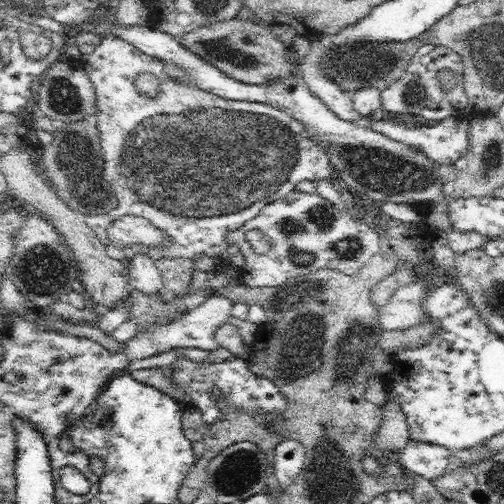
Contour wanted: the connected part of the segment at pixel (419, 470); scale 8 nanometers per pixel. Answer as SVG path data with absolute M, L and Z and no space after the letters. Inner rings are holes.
M410 439L400 453L399 464L411 474L431 480L446 472L449 456L445 446Z

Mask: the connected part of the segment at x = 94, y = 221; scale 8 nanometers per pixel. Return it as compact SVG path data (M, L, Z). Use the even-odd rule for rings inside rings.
M104 35L101 38L101 43L97 46L96 50L81 56L80 63L84 67L90 82L94 85L94 93L96 93L96 109L98 112L94 114L97 118L97 127L100 135L100 144L103 150L104 166L102 168L104 180L110 182L114 189L116 199L118 199L118 206L112 209L112 212L106 213L105 215L82 214L84 222L97 234L97 237L105 244L107 253L115 259L127 258L131 260L132 256L137 254L148 255L153 261L164 258L186 258L194 259L195 256L211 256L212 258L219 256L226 252L228 248L228 241L226 241L226 234L232 232L232 230L238 230L240 226L244 226L244 222L251 218L254 218L266 204L276 202L277 200L283 199L290 191L293 191L298 183L302 180L330 180L332 181L335 177L334 168L331 166L329 154L326 152L321 142L316 142L309 137L306 132L305 126L298 122L295 118L292 118L286 112L282 112L278 108L274 108L269 104L263 102L248 102L246 100L240 102L232 102L232 100L224 100L224 98L218 98L214 94L204 92L200 87L196 85L182 85L173 82L170 77L165 74L164 65L162 61L157 57L153 57L137 50L132 43L121 39L118 35ZM151 73L154 74L159 81L159 94L154 97L148 97L144 93L140 93L136 89L135 81L140 74ZM198 112L210 112L210 116L190 116L190 114L198 114ZM124 214L141 216L148 219L152 225L160 227L168 237L168 245L161 248L156 246L155 248L145 248L142 244L132 244L132 246L126 246L126 248L117 248L111 245L110 239L107 237L107 228L113 223L113 220L124 216Z

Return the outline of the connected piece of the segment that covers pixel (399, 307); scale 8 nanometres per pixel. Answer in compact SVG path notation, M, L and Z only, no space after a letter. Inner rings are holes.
M420 281L398 288L388 304L378 307L379 326L385 331L404 331L428 322L423 310L423 301L428 294L429 288Z

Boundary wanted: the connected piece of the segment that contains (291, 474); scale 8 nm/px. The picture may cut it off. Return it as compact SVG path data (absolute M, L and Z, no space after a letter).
M284 439L275 448L273 466L281 488L290 486L296 480L305 463L305 448L300 441Z

